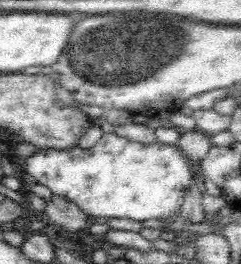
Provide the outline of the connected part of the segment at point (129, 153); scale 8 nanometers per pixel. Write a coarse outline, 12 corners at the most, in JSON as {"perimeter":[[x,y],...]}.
{"perimeter":[[114,133],[37,149],[28,175],[90,219],[173,217],[195,178],[173,146]]}

